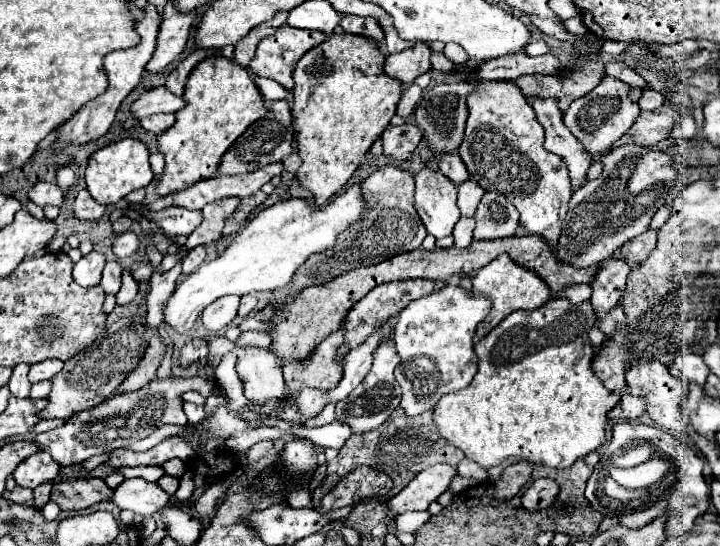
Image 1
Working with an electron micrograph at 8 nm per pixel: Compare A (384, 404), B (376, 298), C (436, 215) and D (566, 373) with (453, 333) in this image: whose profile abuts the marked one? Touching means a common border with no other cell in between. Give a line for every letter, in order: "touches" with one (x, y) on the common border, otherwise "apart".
A: touches (394, 370)
B: touches (411, 302)
C: apart
D: touches (465, 386)

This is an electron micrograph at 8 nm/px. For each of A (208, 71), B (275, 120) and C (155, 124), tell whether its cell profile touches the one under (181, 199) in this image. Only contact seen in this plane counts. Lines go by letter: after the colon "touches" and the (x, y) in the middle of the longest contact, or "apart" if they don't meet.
A: touches (189, 187)
B: touches (249, 171)
C: apart

